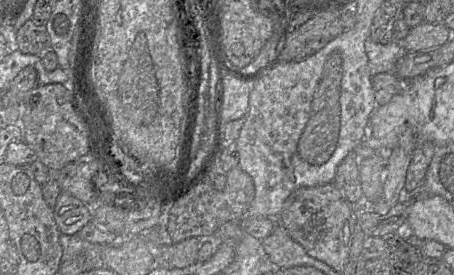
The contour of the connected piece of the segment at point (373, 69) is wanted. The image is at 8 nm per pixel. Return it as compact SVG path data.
M370 37L365 40L364 47L371 76L379 73L394 73L396 62L407 53L401 43L391 41L388 44L380 44Z

